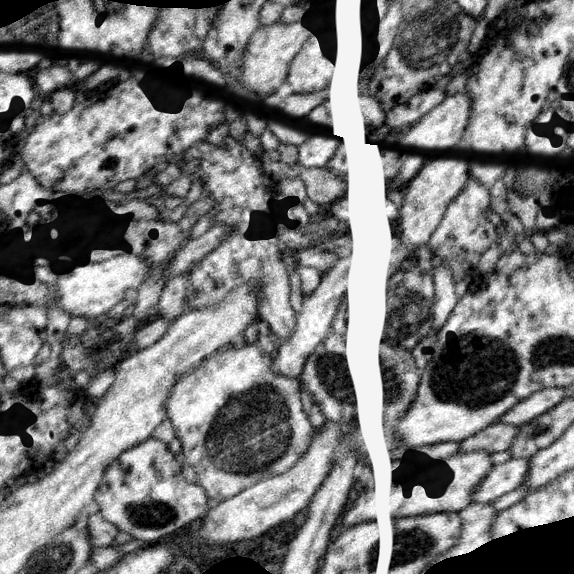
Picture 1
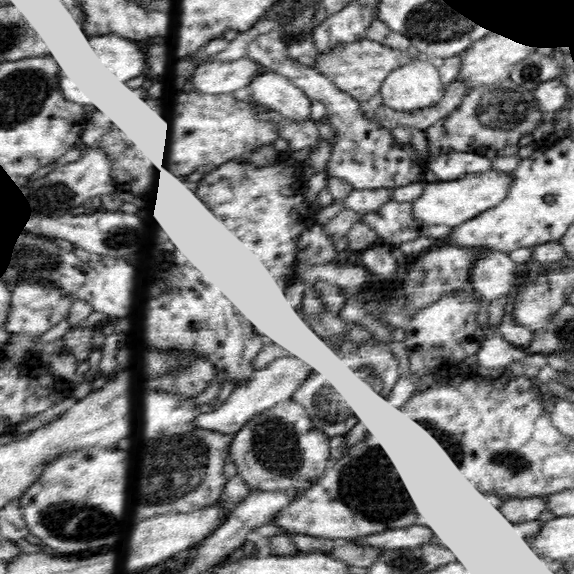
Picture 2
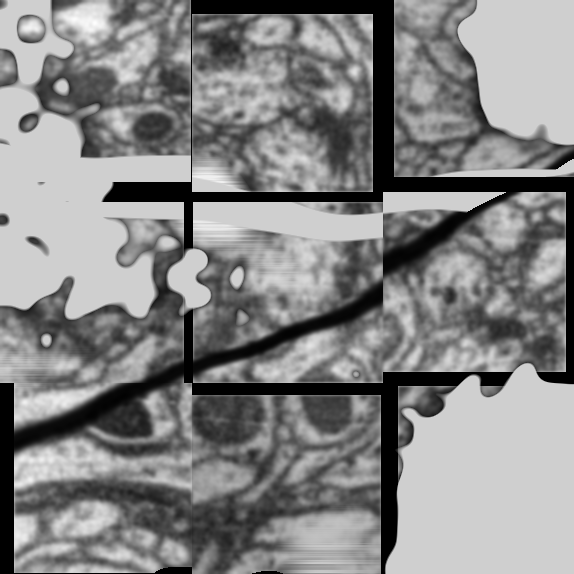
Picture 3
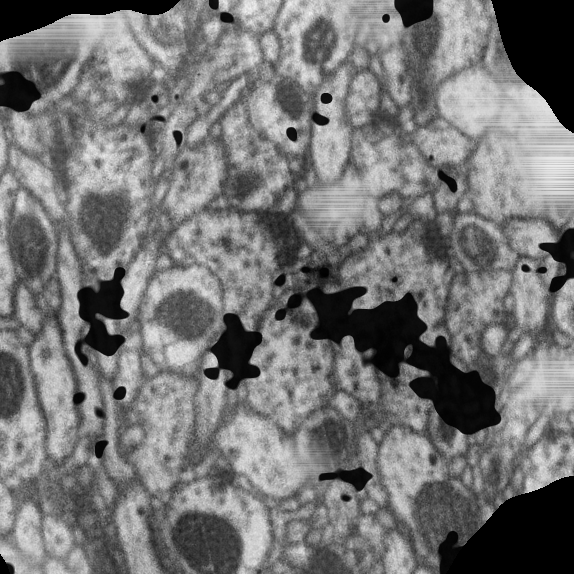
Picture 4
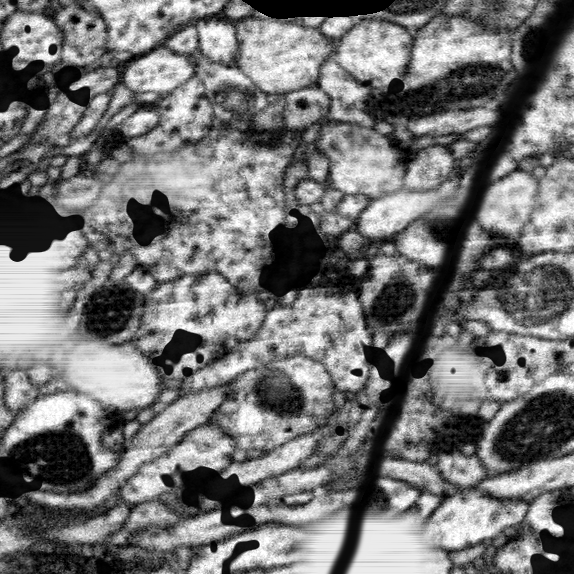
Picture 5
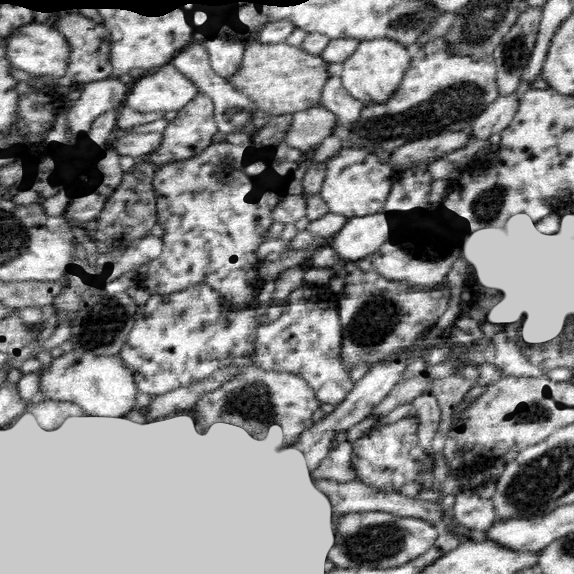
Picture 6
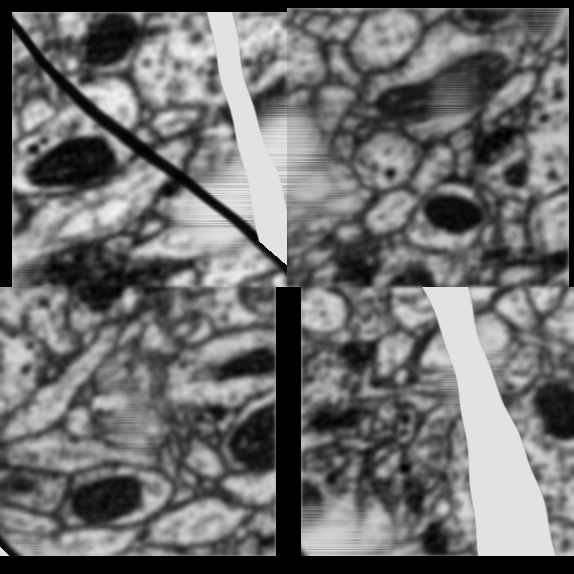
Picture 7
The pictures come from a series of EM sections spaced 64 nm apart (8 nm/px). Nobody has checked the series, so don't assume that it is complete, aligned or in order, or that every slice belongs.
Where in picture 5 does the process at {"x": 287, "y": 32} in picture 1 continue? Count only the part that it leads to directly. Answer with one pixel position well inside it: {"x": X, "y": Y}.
{"x": 278, "y": 57}

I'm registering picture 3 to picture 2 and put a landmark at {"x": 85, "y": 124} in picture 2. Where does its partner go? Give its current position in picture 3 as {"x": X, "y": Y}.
{"x": 135, "y": 12}

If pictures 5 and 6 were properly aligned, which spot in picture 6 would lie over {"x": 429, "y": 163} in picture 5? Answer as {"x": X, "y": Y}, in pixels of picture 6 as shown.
{"x": 416, "y": 182}

